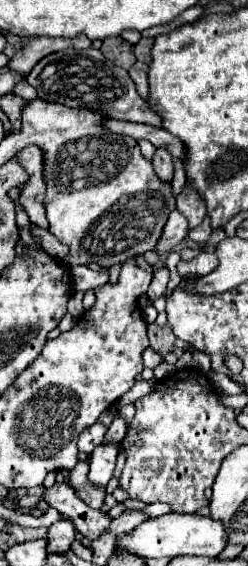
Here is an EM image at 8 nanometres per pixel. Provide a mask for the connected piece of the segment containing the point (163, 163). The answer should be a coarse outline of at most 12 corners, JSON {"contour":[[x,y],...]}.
{"contour":[[157,149],[153,169],[167,183],[173,181],[173,161]]}

